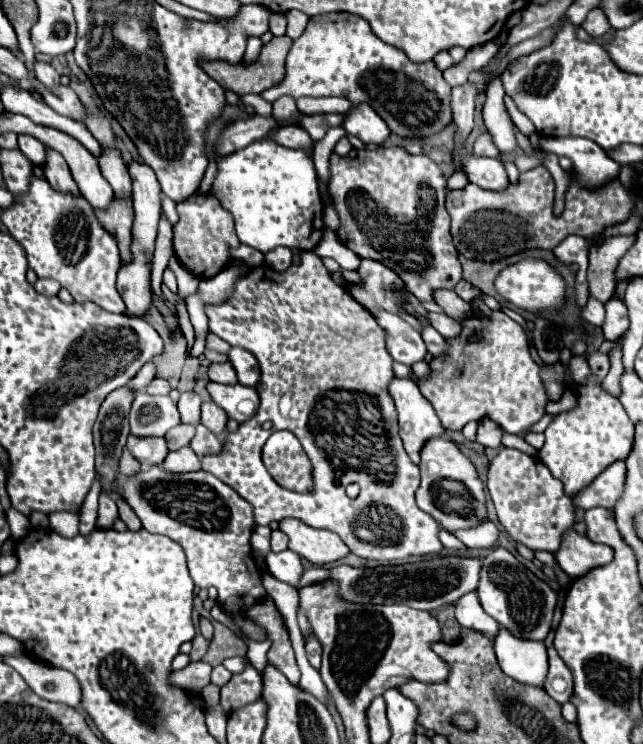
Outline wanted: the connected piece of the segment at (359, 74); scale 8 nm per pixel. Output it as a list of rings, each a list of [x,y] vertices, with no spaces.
[[[325,14],[309,18],[305,32],[293,42],[293,48],[287,56],[287,76],[281,84],[261,92],[261,96],[269,102],[279,96],[289,94],[293,98],[301,96],[343,96],[349,98],[351,104],[367,102],[401,138],[423,138],[441,132],[447,124],[451,124],[451,86],[443,80],[443,74],[437,70],[435,62],[415,64],[405,58],[405,52],[385,44],[373,36],[369,24],[353,14]]]

